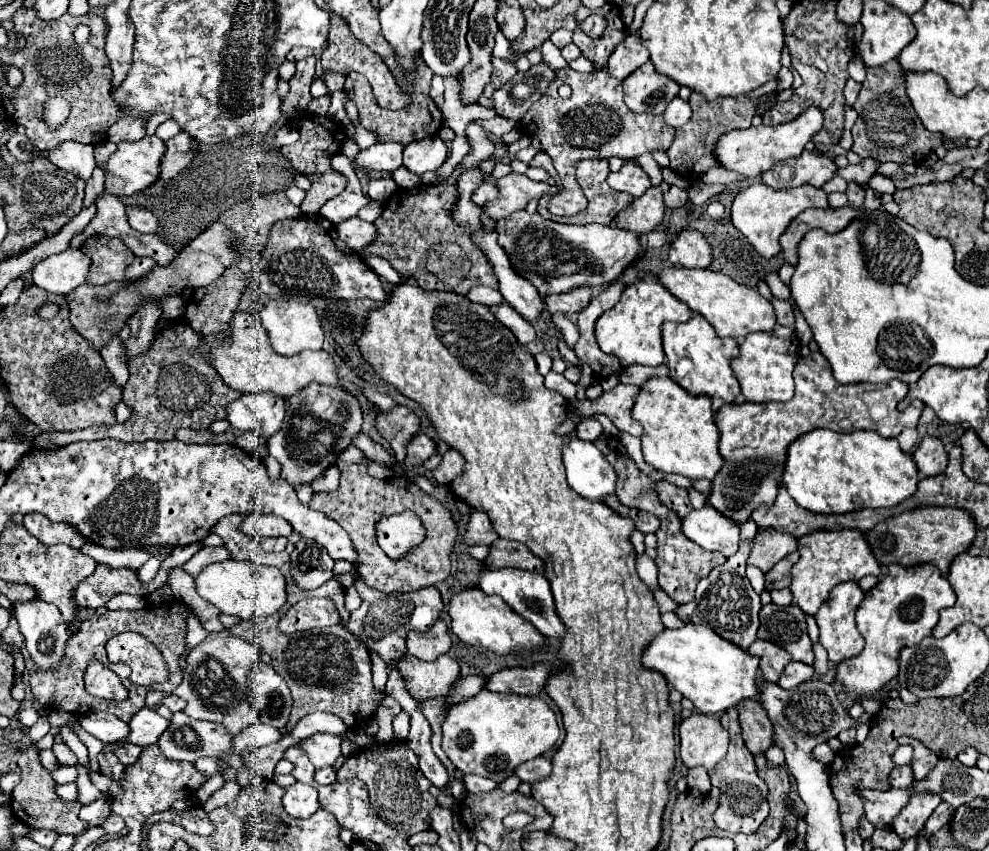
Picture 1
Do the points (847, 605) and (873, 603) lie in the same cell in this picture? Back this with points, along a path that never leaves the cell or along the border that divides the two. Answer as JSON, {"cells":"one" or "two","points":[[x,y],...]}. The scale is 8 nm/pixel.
{"cells":"two","points":[[837,665],[845,659],[855,657],[864,649],[864,637],[856,626],[856,612],[866,594]]}

